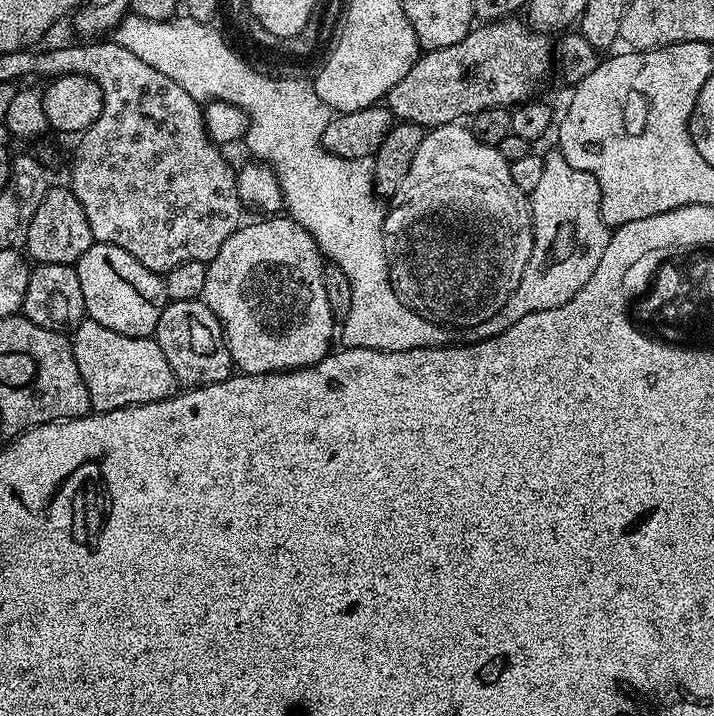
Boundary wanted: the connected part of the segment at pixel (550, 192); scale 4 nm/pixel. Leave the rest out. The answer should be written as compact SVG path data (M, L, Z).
M558 150L543 157L542 178L538 178L538 186L530 193L530 211L532 214L532 253L530 262L522 274L522 282L518 282L518 290L510 294L503 310L486 323L479 325L481 337L495 336L509 328L518 318L538 310L554 310L554 306L562 306L590 282L590 274L594 274L602 253L606 250L606 242L610 235L607 222L600 213L600 187L596 179L588 172L578 170L566 162L566 158Z

